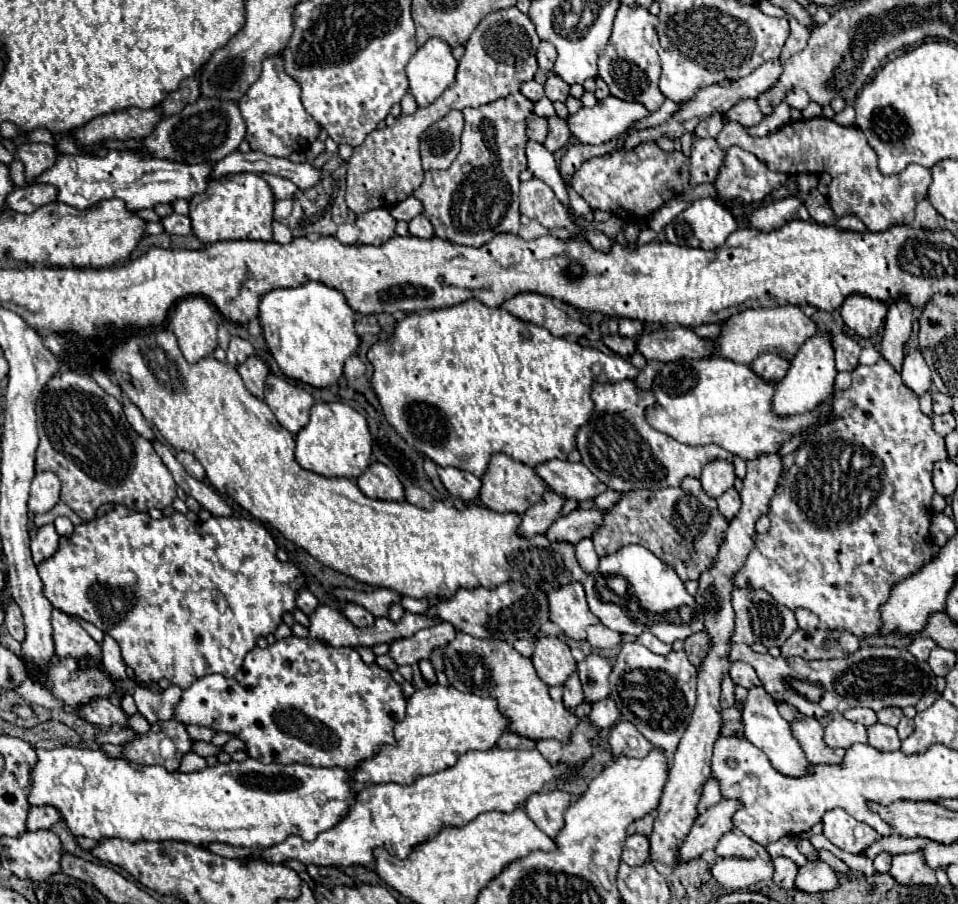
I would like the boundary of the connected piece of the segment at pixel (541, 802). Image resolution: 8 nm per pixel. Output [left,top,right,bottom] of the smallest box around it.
[525,790,573,838]

